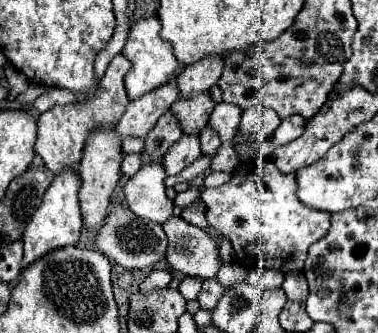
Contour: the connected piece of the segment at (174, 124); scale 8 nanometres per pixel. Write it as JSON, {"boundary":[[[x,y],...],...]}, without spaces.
{"boundary":[[[167,112],[159,118],[155,128],[145,136],[145,152],[153,160],[161,160],[163,154],[171,148],[171,144],[175,144],[181,136],[183,134],[181,134],[177,118],[171,112]]]}

